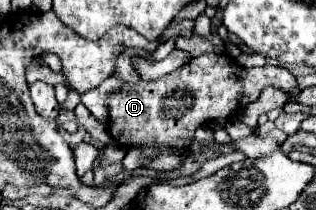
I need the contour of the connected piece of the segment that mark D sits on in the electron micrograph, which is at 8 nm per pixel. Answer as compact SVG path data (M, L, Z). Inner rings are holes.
M201 54L191 58L181 68L165 74L157 80L127 82L121 90L107 94L109 106L109 132L113 140L131 148L157 142L157 146L167 146L179 138L193 140L193 132L215 118L233 118L235 112L255 102L265 86L275 86L285 92L297 92L295 76L283 66L253 68L251 72L241 68L227 54Z

